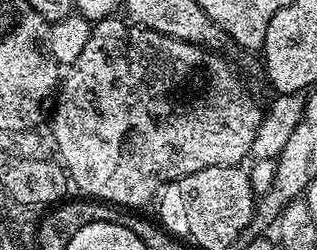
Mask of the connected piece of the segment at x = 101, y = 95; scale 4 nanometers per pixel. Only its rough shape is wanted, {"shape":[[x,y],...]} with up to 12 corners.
{"shape":[[121,17],[61,75],[85,197],[237,166],[263,107],[221,53]]}

